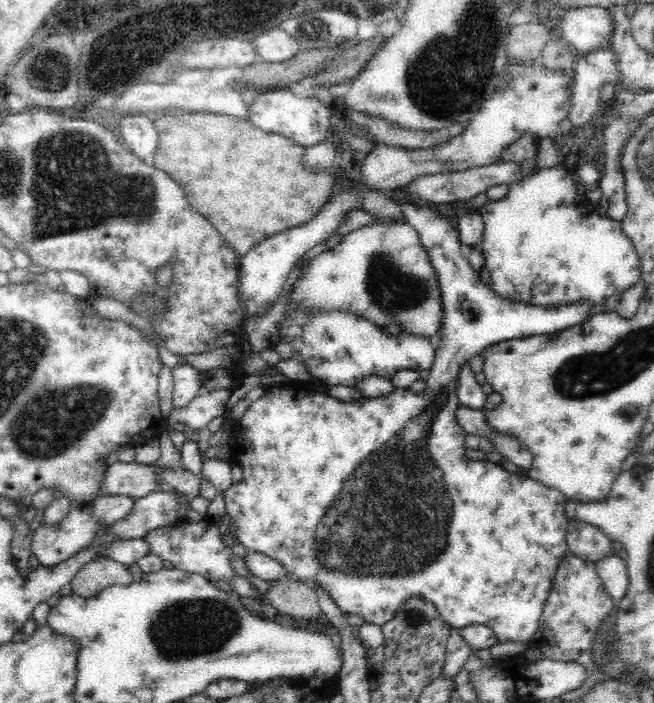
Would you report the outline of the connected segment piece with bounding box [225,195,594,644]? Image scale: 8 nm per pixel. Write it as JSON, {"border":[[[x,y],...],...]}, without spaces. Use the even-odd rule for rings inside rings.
{"border":[[[398,195],[397,202],[400,205],[400,208],[403,212],[403,218],[405,218],[414,229],[418,235],[420,235],[420,242],[422,243],[422,247],[426,249],[426,253],[428,253],[428,258],[430,259],[430,263],[432,263],[432,268],[436,271],[436,276],[439,279],[439,288],[440,288],[440,300],[441,300],[441,312],[442,312],[442,319],[440,324],[440,338],[436,340],[435,344],[435,358],[432,364],[432,368],[429,370],[429,377],[427,379],[426,388],[420,392],[419,394],[409,394],[406,393],[405,390],[399,389],[394,387],[392,392],[390,392],[387,396],[381,397],[364,397],[357,395],[355,399],[349,402],[341,401],[340,399],[336,399],[331,397],[329,394],[322,394],[316,395],[314,390],[311,390],[310,387],[307,386],[306,383],[296,383],[288,385],[286,388],[282,386],[278,386],[276,384],[268,383],[265,387],[264,394],[259,397],[256,401],[252,402],[244,415],[237,419],[236,421],[231,423],[231,436],[229,437],[229,446],[231,448],[232,458],[234,459],[235,463],[240,464],[242,466],[242,473],[244,473],[244,478],[240,480],[238,483],[232,484],[226,491],[225,491],[225,500],[226,500],[226,514],[232,518],[232,525],[236,526],[235,535],[237,537],[237,543],[244,545],[248,551],[256,551],[270,558],[278,561],[286,572],[296,574],[300,578],[304,578],[305,580],[312,580],[313,588],[320,588],[324,589],[325,594],[329,595],[329,598],[332,598],[334,602],[336,602],[337,609],[344,613],[346,616],[357,615],[359,614],[360,617],[363,617],[365,622],[369,622],[372,624],[377,624],[378,626],[382,626],[386,624],[393,616],[396,614],[396,610],[400,608],[400,606],[404,606],[404,602],[408,602],[408,598],[422,598],[426,602],[432,602],[432,605],[439,611],[439,614],[442,618],[447,622],[448,625],[451,626],[452,629],[461,629],[472,624],[482,623],[484,626],[488,626],[494,631],[496,638],[499,642],[524,642],[524,644],[530,644],[532,641],[532,636],[536,634],[536,631],[539,627],[539,620],[543,614],[543,609],[545,603],[548,601],[549,598],[549,590],[552,588],[552,580],[553,575],[556,574],[556,568],[558,564],[560,564],[560,560],[564,558],[566,554],[569,554],[567,543],[565,542],[565,536],[569,532],[569,522],[570,520],[566,517],[565,514],[565,505],[567,504],[568,500],[558,491],[556,488],[546,487],[542,482],[533,480],[529,478],[525,474],[517,471],[515,474],[510,474],[510,472],[506,472],[504,468],[500,468],[500,466],[496,466],[496,464],[474,464],[474,460],[468,460],[466,458],[466,445],[464,445],[464,438],[466,438],[467,432],[456,422],[455,419],[455,412],[458,408],[459,402],[457,397],[457,380],[459,375],[459,370],[463,368],[464,365],[468,364],[468,360],[474,356],[474,354],[480,354],[482,350],[486,346],[492,346],[492,344],[496,344],[498,342],[502,342],[502,340],[512,340],[516,338],[526,338],[531,337],[534,335],[539,334],[550,334],[559,330],[567,329],[571,326],[576,326],[576,324],[583,323],[588,318],[588,312],[594,304],[587,304],[587,302],[574,302],[574,303],[561,303],[558,306],[532,306],[531,303],[526,302],[514,302],[508,298],[502,298],[499,294],[496,294],[494,290],[490,288],[488,284],[484,284],[481,281],[481,277],[478,274],[478,271],[474,271],[472,269],[472,265],[468,262],[468,257],[466,255],[466,251],[460,244],[460,237],[458,236],[458,229],[454,227],[454,224],[443,212],[436,210],[436,208],[428,207],[428,205],[413,205],[410,201],[401,200],[402,195]]]}

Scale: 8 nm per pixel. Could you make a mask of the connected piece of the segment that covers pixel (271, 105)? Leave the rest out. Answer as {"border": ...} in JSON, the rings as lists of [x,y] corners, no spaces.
{"border":[[[276,89],[258,96],[248,108],[248,118],[254,126],[264,132],[276,132],[285,138],[290,138],[296,145],[313,147],[330,138],[330,107],[324,98],[300,97],[288,89]]]}

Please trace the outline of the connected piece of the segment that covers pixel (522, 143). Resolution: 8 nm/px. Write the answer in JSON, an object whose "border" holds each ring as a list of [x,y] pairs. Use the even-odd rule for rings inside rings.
{"border":[[[528,133],[522,135],[517,142],[505,148],[496,162],[514,162],[516,165],[520,165],[520,173],[530,176],[534,174],[535,156],[538,154],[540,141],[540,139],[536,139],[536,136]]]}

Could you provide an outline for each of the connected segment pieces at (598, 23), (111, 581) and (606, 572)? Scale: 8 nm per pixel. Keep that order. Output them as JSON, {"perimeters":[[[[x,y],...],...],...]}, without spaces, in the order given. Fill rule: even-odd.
{"perimeters":[[[[586,6],[586,8],[569,9],[558,12],[558,18],[560,23],[557,27],[557,33],[560,34],[564,41],[572,44],[580,55],[592,54],[592,52],[604,48],[606,44],[611,42],[613,21],[606,8]]],[[[107,555],[88,562],[72,578],[72,591],[84,599],[93,598],[101,590],[112,585],[126,585],[132,582],[132,573],[128,566],[120,564]]],[[[619,555],[602,557],[595,562],[595,569],[602,579],[608,595],[614,601],[620,601],[626,596],[628,586],[626,560]]]]}

